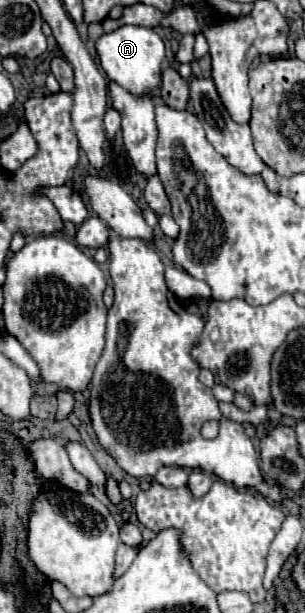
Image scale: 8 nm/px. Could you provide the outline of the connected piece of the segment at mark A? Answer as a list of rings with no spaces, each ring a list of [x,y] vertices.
[[[120,26],[114,32],[102,34],[96,40],[96,52],[100,58],[100,66],[104,62],[104,72],[118,86],[126,88],[132,94],[154,92],[160,86],[160,72],[164,62],[164,42],[162,38],[146,26]]]

